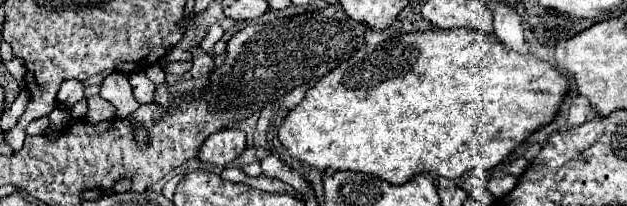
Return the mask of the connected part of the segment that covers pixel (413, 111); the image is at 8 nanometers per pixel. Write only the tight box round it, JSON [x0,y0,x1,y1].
[279,28,569,184]

